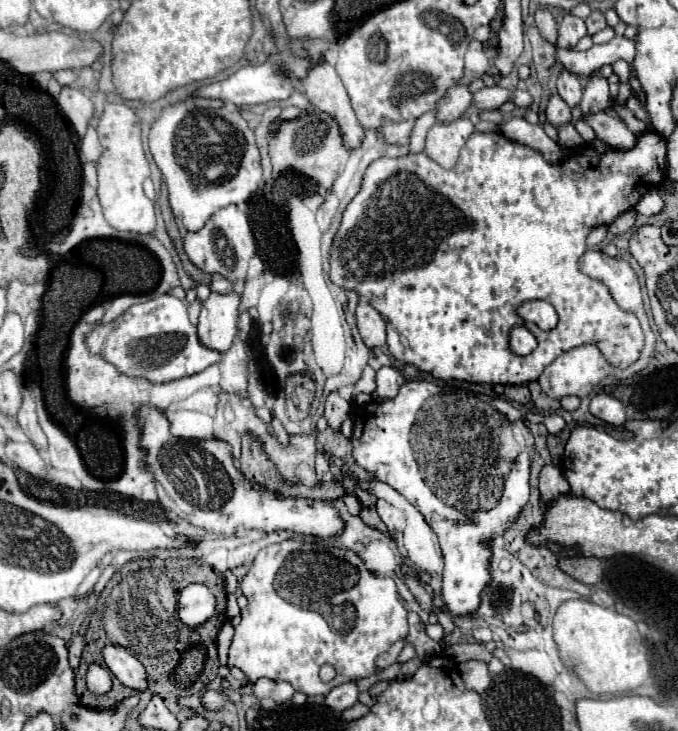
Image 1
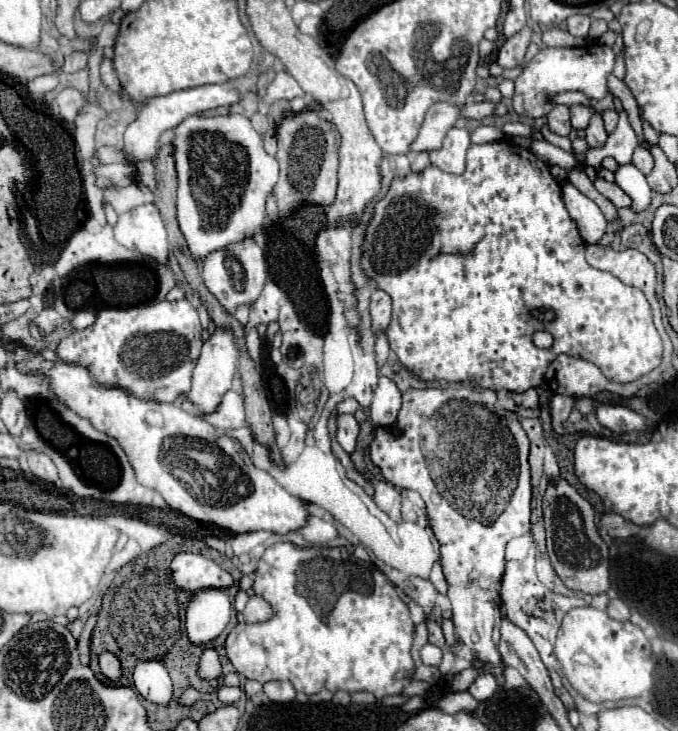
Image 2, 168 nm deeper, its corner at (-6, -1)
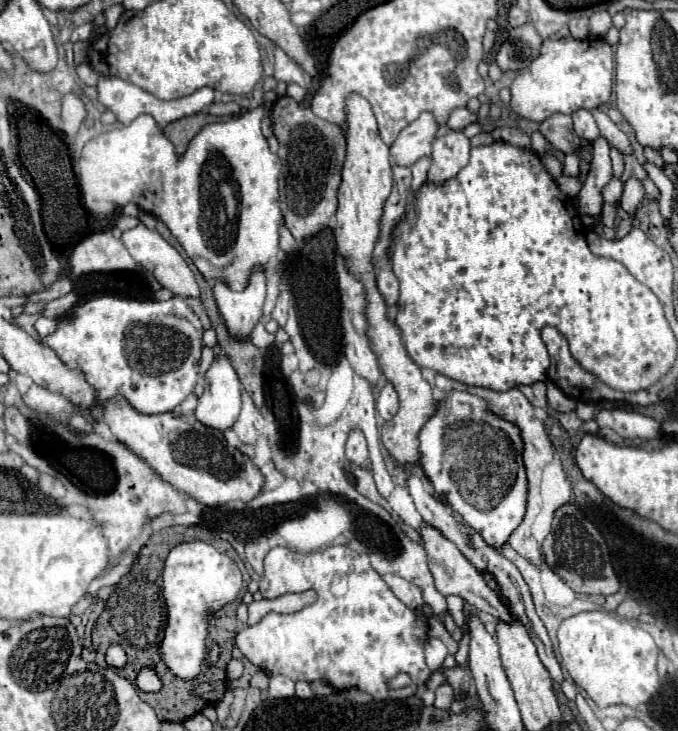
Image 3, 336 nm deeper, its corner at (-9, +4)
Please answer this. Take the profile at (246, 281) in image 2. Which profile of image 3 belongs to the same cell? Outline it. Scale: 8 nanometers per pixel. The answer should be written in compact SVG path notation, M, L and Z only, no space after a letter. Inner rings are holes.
M252 276L250 284L242 292L232 292L226 284L214 282L214 298L218 312L234 340L250 338L254 326L262 318L262 306L266 296L266 276Z

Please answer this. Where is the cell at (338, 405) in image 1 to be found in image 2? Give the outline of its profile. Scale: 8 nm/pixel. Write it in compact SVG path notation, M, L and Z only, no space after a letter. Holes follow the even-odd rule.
M337 415L337 441L347 451L353 453L359 435L359 423L353 415Z

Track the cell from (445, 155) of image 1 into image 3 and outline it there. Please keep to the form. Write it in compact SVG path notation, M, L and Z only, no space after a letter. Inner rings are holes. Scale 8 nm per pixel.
M448 132L432 142L428 180L432 184L444 184L456 176L470 158L470 140L462 132Z

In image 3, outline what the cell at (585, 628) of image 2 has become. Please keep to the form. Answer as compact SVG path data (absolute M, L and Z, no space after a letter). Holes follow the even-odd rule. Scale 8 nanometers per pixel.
M582 612L558 628L558 652L572 680L596 702L596 706L626 704L638 708L648 702L660 682L656 674L658 648L652 636L626 618L610 612Z

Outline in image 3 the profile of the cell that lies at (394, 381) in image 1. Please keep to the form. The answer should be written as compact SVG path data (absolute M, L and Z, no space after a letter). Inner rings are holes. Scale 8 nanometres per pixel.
M386 384L380 390L380 394L376 398L376 410L382 416L382 420L392 420L394 414L398 412L398 396L396 396L396 390L392 388L392 384Z

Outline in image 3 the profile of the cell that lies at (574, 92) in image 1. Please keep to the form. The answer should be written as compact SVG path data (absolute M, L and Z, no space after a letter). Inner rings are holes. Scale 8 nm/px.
M576 110L572 114L572 120L574 120L574 132L586 140L586 142L594 142L598 136L600 136L600 130L592 118L592 114L588 110Z

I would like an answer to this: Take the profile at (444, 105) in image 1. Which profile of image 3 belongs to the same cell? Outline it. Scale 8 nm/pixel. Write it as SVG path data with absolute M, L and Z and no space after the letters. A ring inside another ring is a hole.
M430 112L420 114L412 124L408 124L394 144L390 146L390 154L394 156L394 164L412 166L422 156L430 156L434 134L438 130L436 120L432 120Z

